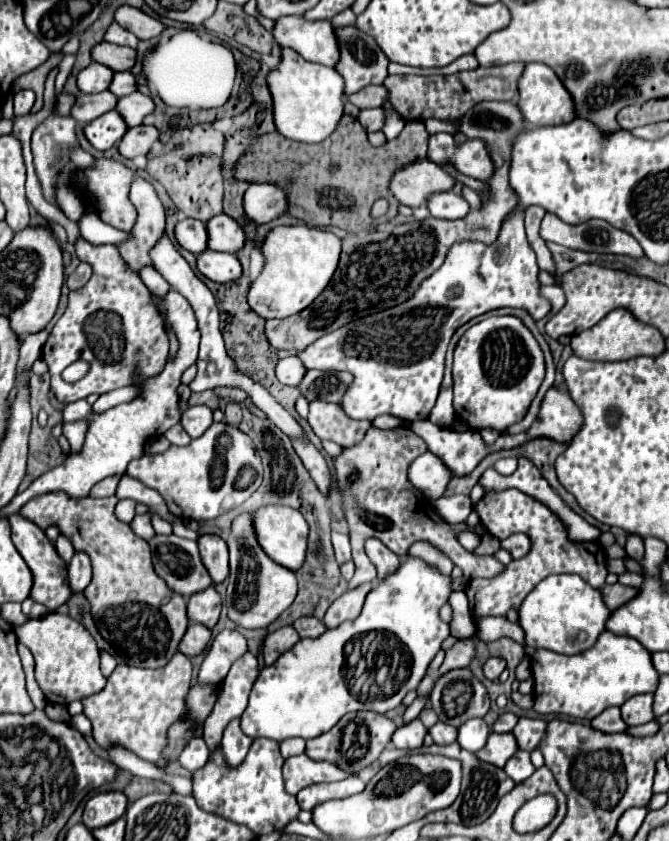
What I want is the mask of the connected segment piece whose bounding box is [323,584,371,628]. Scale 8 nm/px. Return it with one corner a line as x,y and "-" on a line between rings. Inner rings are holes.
361,584
355,590
349,590
341,598
337,598
329,606
329,610
327,610
325,618
323,618
325,626
335,628
341,622
355,620
361,614
361,608
363,608
363,602
365,602
365,596
367,596
369,590
371,590
371,584

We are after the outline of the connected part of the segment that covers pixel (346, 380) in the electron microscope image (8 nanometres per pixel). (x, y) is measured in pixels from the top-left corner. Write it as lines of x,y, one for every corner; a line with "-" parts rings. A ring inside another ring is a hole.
309,370
299,384
301,394
311,400
323,402
341,402
347,388
353,382
353,374
349,372
323,372
323,370

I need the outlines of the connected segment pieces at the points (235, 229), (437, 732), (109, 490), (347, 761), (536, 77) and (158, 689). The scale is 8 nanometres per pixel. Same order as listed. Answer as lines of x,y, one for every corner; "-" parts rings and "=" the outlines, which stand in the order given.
227,214
213,216
211,222
207,222
207,234
209,242
207,246
217,252
239,252
245,246
245,230
=
437,722
431,730
429,730
431,738
435,744
453,744
457,742
457,728
451,728
449,724
443,724
443,722
=
111,476
111,478
105,478
101,482
97,482
93,488
91,488
91,494
93,498
105,498
105,496
111,496
115,494
115,488
117,488
117,478
=
351,712
351,714
343,716
329,732
325,732
317,738
309,738
305,754
313,760
327,760
349,774
355,774
355,772
359,774
363,768
367,768
371,762
375,762
379,758
379,754
387,748
395,730
397,730
397,726
383,714
=
527,64
525,72
519,82
519,108
523,110
525,120
531,126
559,126
569,124
577,118
575,114
575,102
571,100
571,94
561,84
557,74
547,64
=
177,652
167,666
157,670
119,664
107,680
107,686
81,700
83,714
93,724
93,738
101,748
123,744
147,762
157,762
167,742
167,728
185,712
185,696
191,682
191,662

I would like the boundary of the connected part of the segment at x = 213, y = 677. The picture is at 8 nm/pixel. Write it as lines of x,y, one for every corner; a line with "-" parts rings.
223,630
211,642
211,648
201,664
199,682
221,682
231,664
247,652
247,642
237,630

